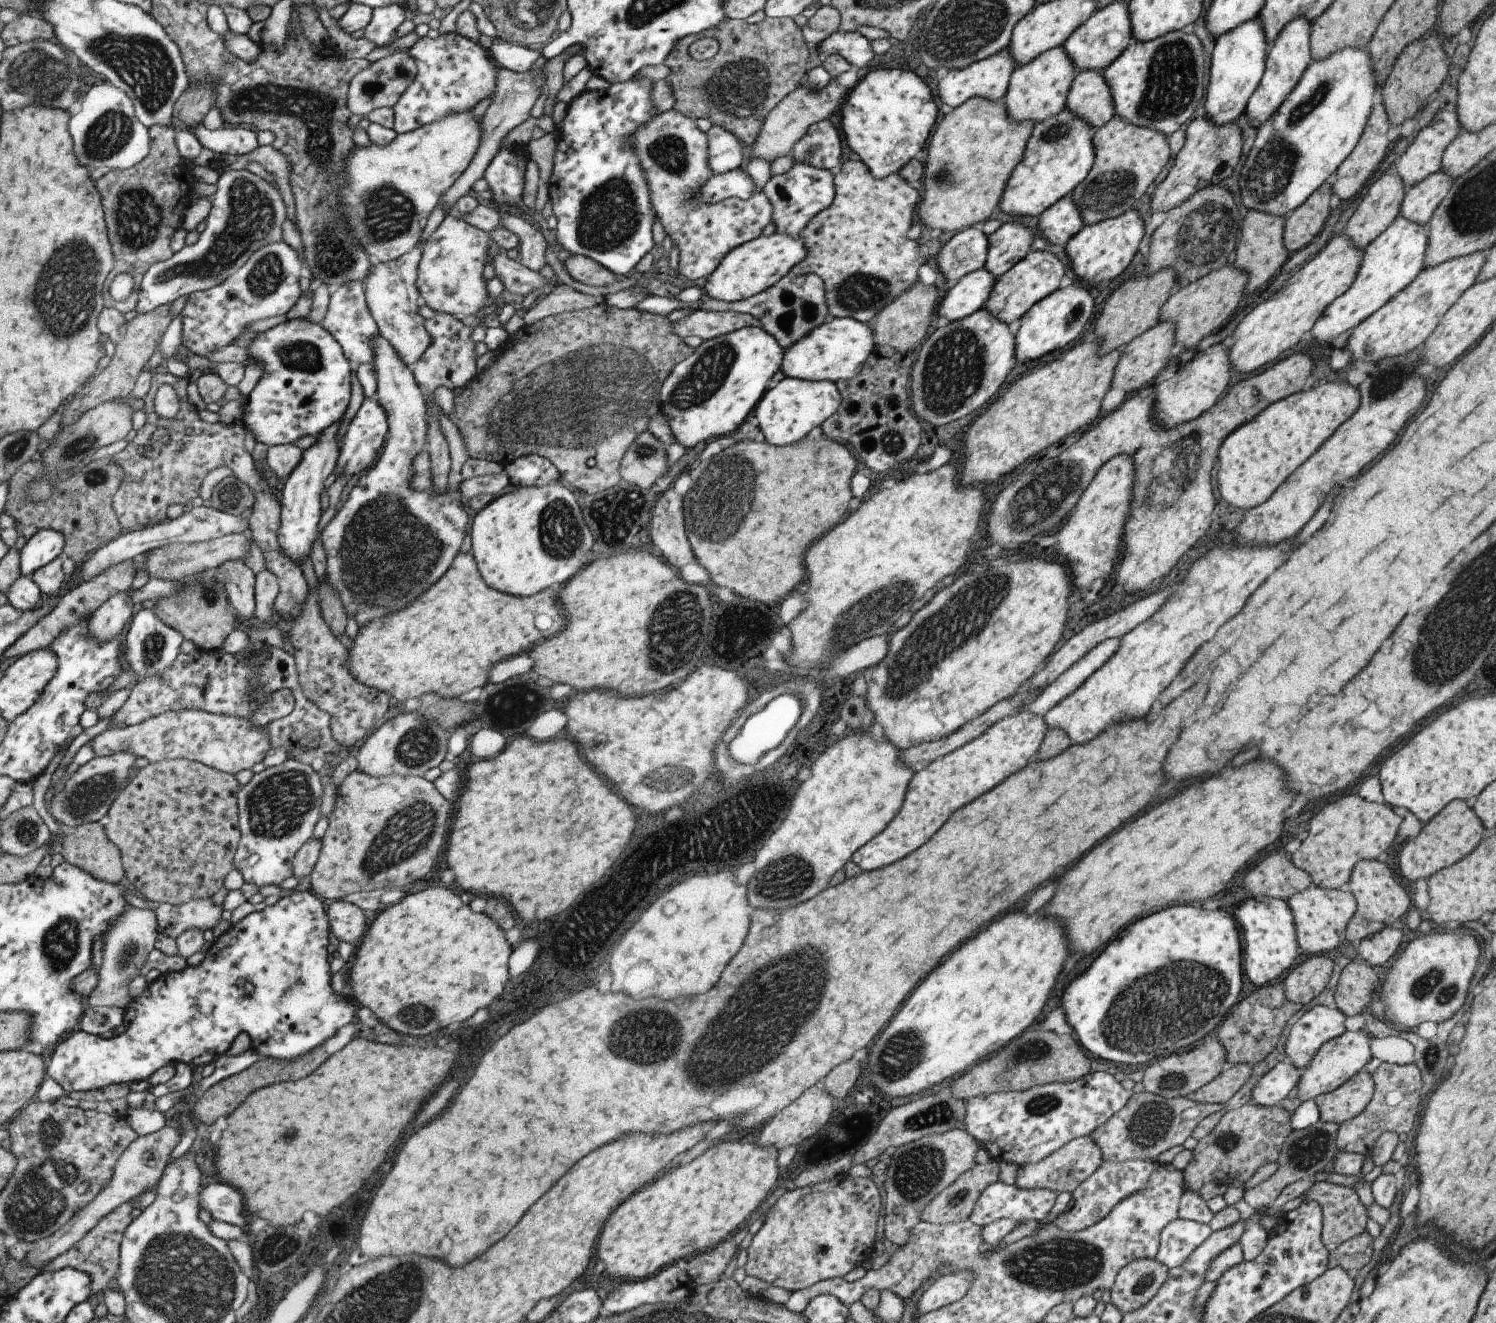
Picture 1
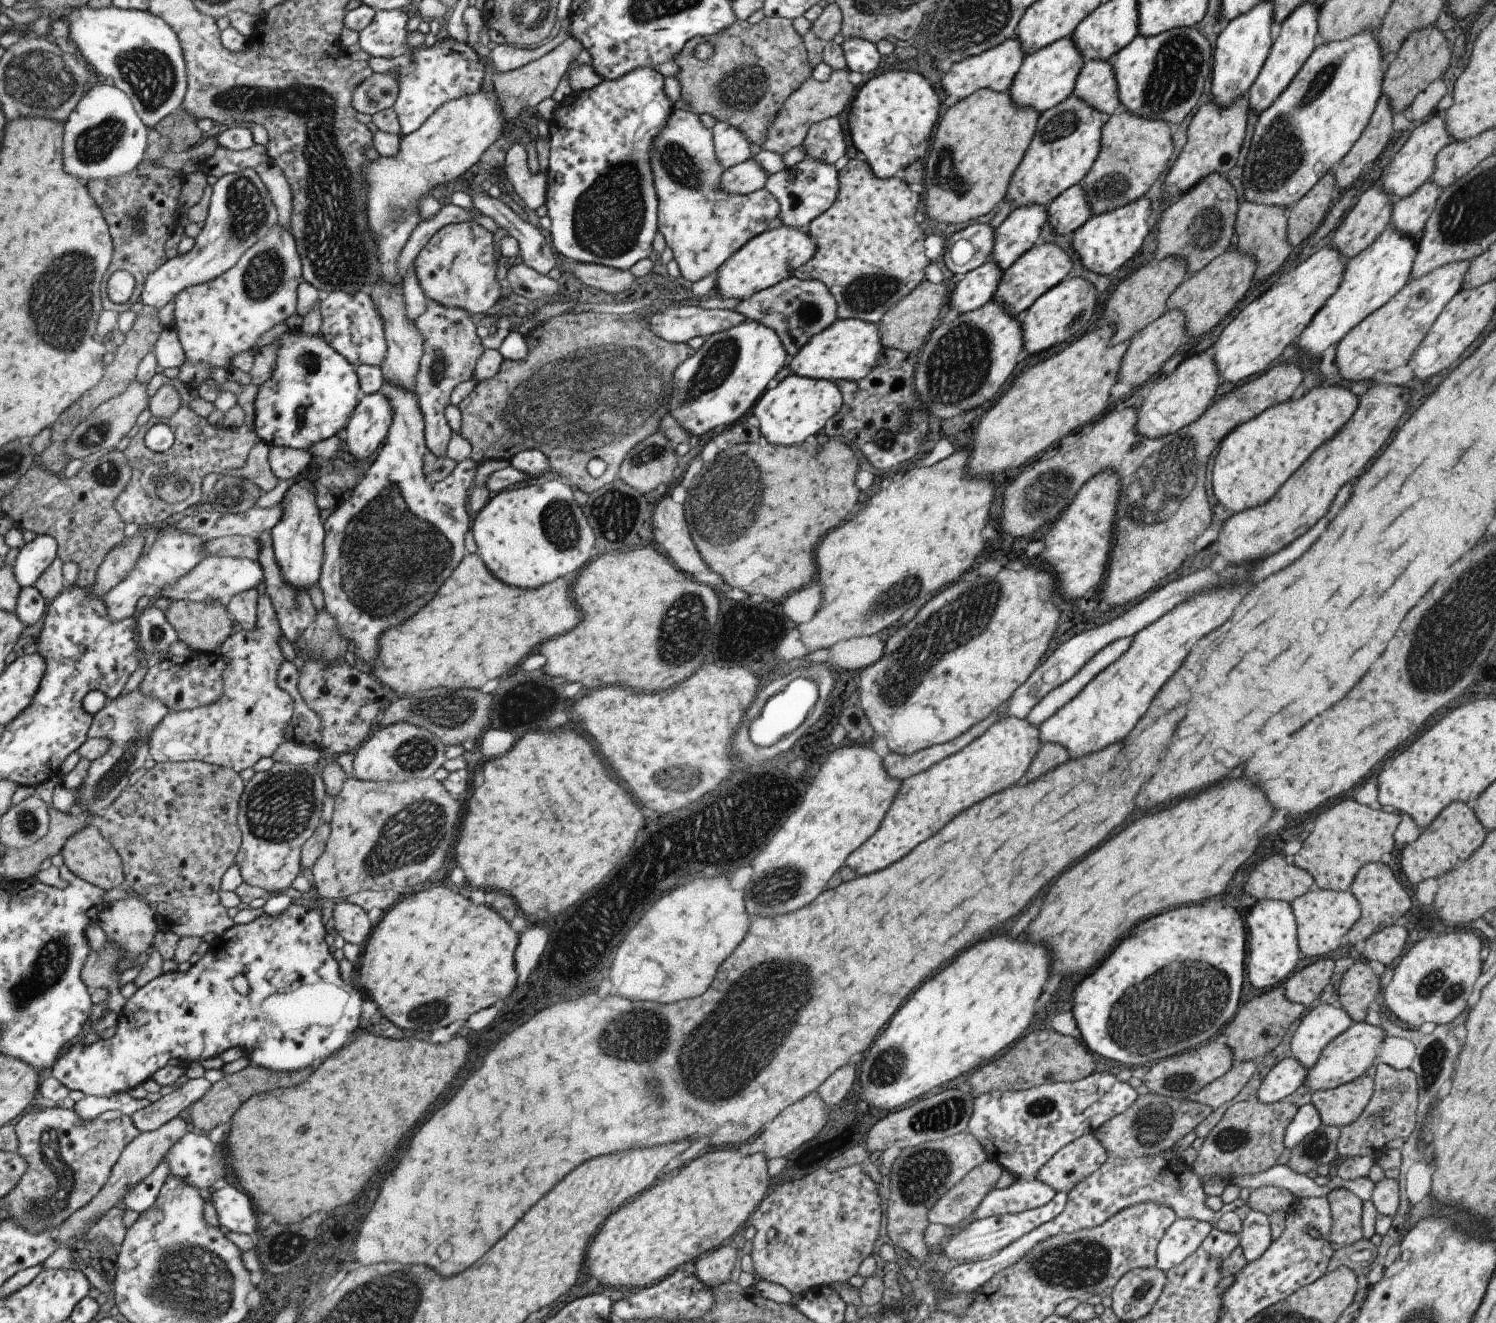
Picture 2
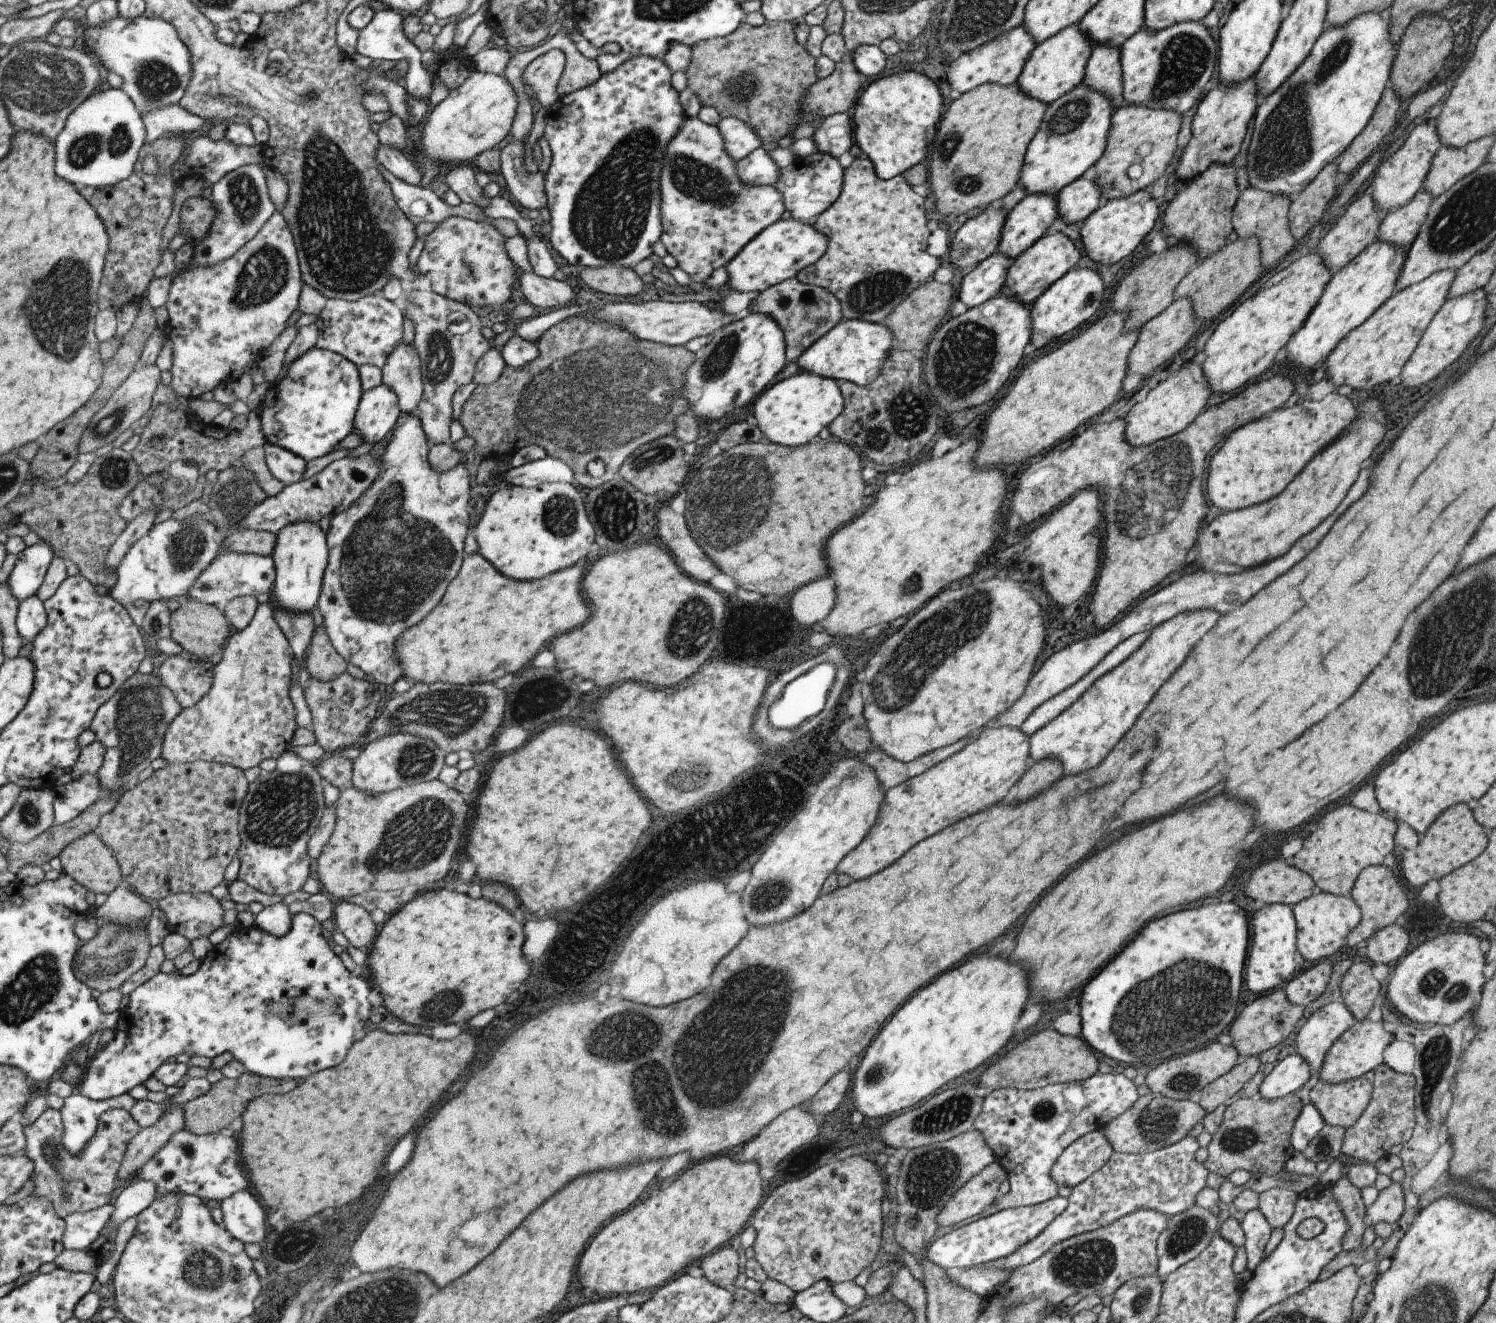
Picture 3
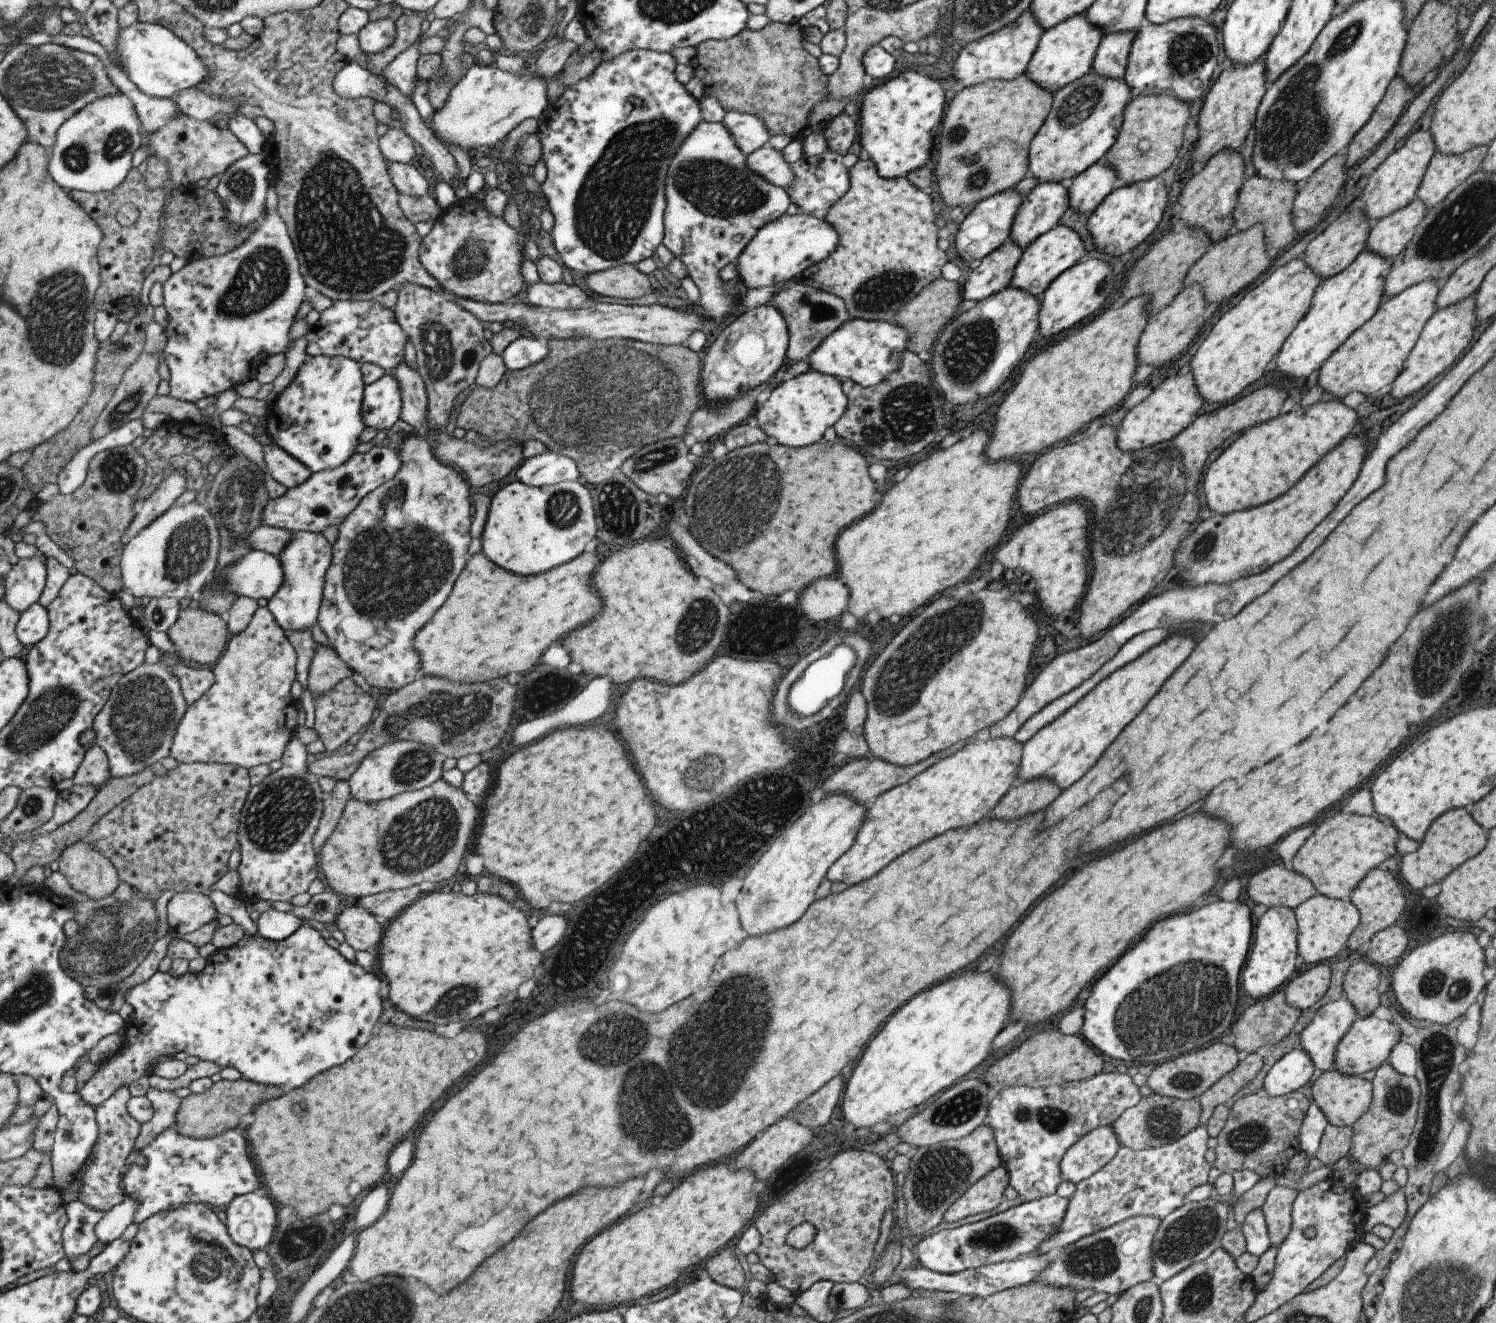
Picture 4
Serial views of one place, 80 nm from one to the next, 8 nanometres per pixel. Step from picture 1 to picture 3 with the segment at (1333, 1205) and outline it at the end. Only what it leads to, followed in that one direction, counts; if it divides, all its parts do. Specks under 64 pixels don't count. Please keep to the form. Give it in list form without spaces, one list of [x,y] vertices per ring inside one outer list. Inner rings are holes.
[[[1342,1176],[1332,1184],[1332,1198],[1336,1201],[1346,1223],[1346,1232],[1341,1238],[1341,1249],[1357,1250],[1365,1228],[1364,1216],[1367,1208],[1361,1200],[1360,1192]]]

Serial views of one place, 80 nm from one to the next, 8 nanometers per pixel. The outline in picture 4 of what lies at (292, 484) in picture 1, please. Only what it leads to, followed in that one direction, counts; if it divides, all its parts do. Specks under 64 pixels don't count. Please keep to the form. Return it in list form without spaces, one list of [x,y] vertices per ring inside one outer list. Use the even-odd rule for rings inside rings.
[[[293,532],[289,544],[281,552],[281,562],[285,570],[285,582],[279,592],[268,602],[268,608],[277,620],[277,624],[291,631],[313,628],[318,622],[323,603],[324,576],[332,563],[332,548],[322,534],[315,532]]]

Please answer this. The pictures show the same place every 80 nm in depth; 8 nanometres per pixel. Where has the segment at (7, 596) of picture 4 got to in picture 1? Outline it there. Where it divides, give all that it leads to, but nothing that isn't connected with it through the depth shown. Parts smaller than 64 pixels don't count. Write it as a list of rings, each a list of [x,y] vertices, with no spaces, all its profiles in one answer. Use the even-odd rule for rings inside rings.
[[[40,530],[21,551],[21,574],[32,578],[33,572],[62,556],[65,534],[59,530]]]

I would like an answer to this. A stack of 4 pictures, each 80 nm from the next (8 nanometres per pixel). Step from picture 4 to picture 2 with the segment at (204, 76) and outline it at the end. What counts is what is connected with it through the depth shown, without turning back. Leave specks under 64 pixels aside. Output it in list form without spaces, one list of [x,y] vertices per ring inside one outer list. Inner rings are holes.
[[[89,3],[85,6],[67,9],[62,14],[57,13],[57,16],[62,17],[65,21],[69,22],[71,32],[69,32],[68,38],[75,43],[78,50],[82,53],[83,59],[85,59],[86,62],[89,62],[89,64],[93,64],[94,71],[103,76],[107,76],[107,79],[112,79],[116,88],[123,90],[132,98],[132,102],[133,105],[136,106],[137,113],[140,114],[141,120],[145,122],[145,125],[147,125],[149,129],[153,129],[154,126],[157,126],[157,124],[161,122],[161,120],[165,120],[169,114],[173,114],[175,110],[182,107],[185,98],[188,95],[188,58],[185,57],[184,46],[181,45],[181,40],[179,39],[179,36],[177,36],[176,30],[173,29],[167,21],[163,20],[163,18],[154,16],[149,11],[125,10],[123,8],[117,8],[115,5],[107,6],[107,8],[91,8]]]

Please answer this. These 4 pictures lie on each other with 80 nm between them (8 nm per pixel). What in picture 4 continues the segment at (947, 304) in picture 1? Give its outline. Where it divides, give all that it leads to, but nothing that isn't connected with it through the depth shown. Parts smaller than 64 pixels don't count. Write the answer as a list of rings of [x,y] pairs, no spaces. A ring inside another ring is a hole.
[[[1007,240],[993,252],[981,258],[979,266],[971,270],[962,289],[962,300],[980,302],[1009,286],[1013,268],[1021,258],[1023,248]]]

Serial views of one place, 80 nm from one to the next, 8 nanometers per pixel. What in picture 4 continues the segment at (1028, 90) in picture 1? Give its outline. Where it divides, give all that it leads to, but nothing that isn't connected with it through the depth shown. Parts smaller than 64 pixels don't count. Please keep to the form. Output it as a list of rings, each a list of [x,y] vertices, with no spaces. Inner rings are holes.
[[[1085,13],[1069,16],[1062,22],[1057,22],[1055,26],[1047,28],[1041,34],[1037,48],[1035,48],[1029,64],[1025,66],[1025,76],[1037,86],[1054,94],[1065,84],[1069,84],[1087,73],[1103,35],[1104,33],[1099,28],[1093,26],[1093,22],[1089,22]]]

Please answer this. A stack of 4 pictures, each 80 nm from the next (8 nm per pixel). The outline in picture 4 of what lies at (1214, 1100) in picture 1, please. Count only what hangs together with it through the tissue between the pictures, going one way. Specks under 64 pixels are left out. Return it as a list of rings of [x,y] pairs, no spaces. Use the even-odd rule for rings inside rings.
[[[1260,1051],[1241,1055],[1239,1063],[1227,1072],[1220,1080],[1217,1080],[1211,1088],[1205,1090],[1197,1099],[1200,1106],[1199,1124],[1206,1124],[1213,1110],[1224,1105],[1227,1100],[1233,1098],[1237,1091],[1253,1080],[1263,1066],[1262,1053]]]

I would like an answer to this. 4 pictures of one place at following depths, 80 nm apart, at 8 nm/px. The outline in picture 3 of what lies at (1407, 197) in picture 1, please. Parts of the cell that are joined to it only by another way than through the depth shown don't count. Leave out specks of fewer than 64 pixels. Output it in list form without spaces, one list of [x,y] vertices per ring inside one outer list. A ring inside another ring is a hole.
[[[1425,189],[1417,190],[1407,204],[1384,214],[1378,228],[1378,238],[1407,249],[1424,223],[1432,200],[1432,196]]]

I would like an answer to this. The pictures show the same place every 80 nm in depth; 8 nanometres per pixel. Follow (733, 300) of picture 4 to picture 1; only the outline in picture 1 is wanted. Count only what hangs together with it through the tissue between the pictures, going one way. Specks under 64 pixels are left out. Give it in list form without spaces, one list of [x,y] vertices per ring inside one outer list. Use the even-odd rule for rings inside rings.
[[[670,109],[653,116],[651,120],[647,120],[645,126],[641,124],[637,128],[637,132],[631,136],[631,146],[637,154],[641,170],[645,174],[652,210],[655,212],[655,216],[659,218],[665,236],[678,250],[677,271],[681,277],[683,276],[688,281],[695,283],[700,278],[705,279],[717,268],[717,264],[720,264],[721,260],[730,251],[733,251],[733,248],[758,238],[762,235],[765,226],[771,222],[773,204],[769,204],[767,196],[762,191],[747,199],[730,197],[720,202],[707,202],[707,204],[693,198],[695,190],[701,190],[701,186],[711,178],[713,172],[709,170],[709,162],[707,162],[706,133],[696,128],[695,121],[683,116],[681,112]]]

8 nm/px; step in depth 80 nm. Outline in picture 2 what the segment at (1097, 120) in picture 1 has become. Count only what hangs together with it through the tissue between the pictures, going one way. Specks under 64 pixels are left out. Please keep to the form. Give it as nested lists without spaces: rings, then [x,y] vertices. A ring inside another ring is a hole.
[[[1111,60],[1085,61],[1075,80],[1072,94],[1087,106],[1097,108],[1103,117],[1108,118],[1120,110],[1117,80],[1113,76]]]

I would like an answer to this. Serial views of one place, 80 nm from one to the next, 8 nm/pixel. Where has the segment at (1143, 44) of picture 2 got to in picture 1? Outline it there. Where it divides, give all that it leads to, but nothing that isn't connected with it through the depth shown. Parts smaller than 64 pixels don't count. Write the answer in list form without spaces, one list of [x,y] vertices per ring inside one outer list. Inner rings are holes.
[[[1167,32],[1153,40],[1130,40],[1129,46],[1101,73],[1121,120],[1170,135],[1185,124],[1203,96],[1203,48],[1193,33]]]

